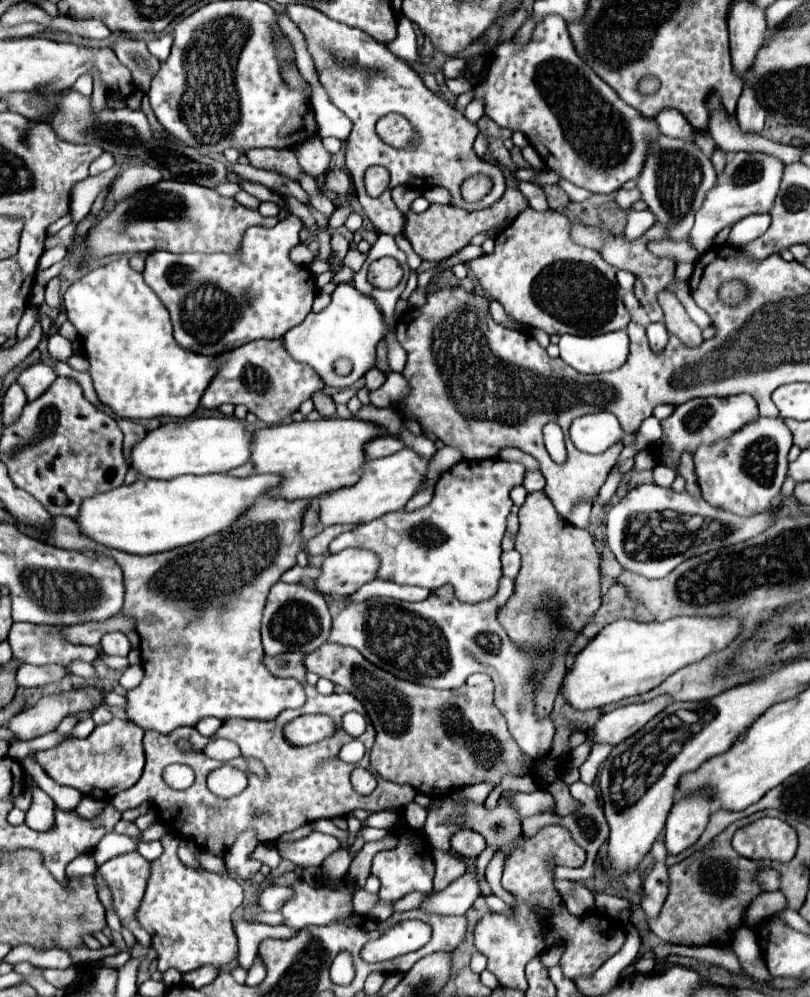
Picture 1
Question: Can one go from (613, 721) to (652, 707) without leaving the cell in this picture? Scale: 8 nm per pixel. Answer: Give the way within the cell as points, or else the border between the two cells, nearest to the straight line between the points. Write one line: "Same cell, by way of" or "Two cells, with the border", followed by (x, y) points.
Same cell, by way of (632, 714)

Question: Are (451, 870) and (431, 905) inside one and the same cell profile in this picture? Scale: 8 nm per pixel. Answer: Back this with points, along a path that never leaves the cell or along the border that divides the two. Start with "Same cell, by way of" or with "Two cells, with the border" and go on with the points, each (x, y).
Two cells, with the border (434, 891), (441, 892), (442, 890), (445, 890), (450, 884), (453, 884), (456, 880), (459, 880), (467, 872)

